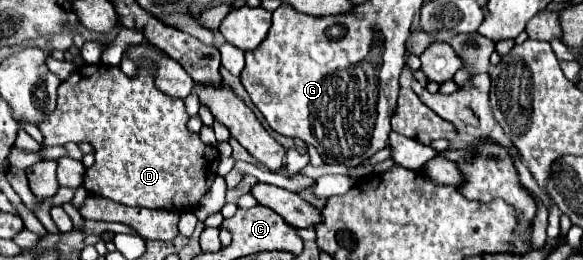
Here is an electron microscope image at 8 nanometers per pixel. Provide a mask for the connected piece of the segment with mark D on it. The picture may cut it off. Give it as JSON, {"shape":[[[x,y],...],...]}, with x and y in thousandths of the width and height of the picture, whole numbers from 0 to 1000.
{"shape":[[[245,223],[235,238],[235,285],[218,292],[204,254],[146,246],[136,254],[101,331],[98,423],[67,485],[74,508],[74,554],[94,562],[111,546],[153,546],[163,569],[163,631],[146,654],[142,715],[149,746],[180,754],[214,792],[242,792],[262,808],[317,815],[334,808],[345,762],[358,738],[376,638],[376,585],[365,562],[345,546],[341,515],[324,508],[314,377],[293,377],[266,331],[266,238]]]}

